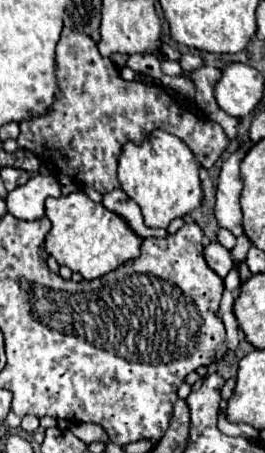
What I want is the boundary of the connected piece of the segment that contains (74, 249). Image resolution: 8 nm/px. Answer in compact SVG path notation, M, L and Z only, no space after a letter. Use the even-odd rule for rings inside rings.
M83 191L57 199L49 197L45 201L45 215L53 225L45 237L47 253L55 257L59 265L67 265L71 271L81 273L87 281L107 275L141 253L141 239L129 229L129 225L101 203L93 203Z

